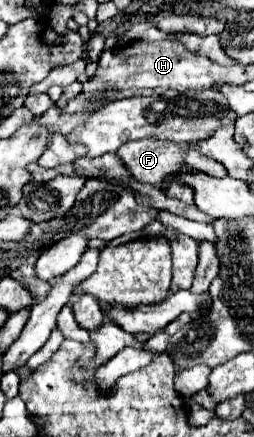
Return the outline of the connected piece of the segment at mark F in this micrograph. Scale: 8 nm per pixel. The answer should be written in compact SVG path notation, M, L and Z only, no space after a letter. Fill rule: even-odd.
M144 138L136 142L128 142L118 148L118 158L128 168L136 182L146 184L162 184L176 166L184 164L184 146L190 144L174 144L174 142L160 142L156 138Z

